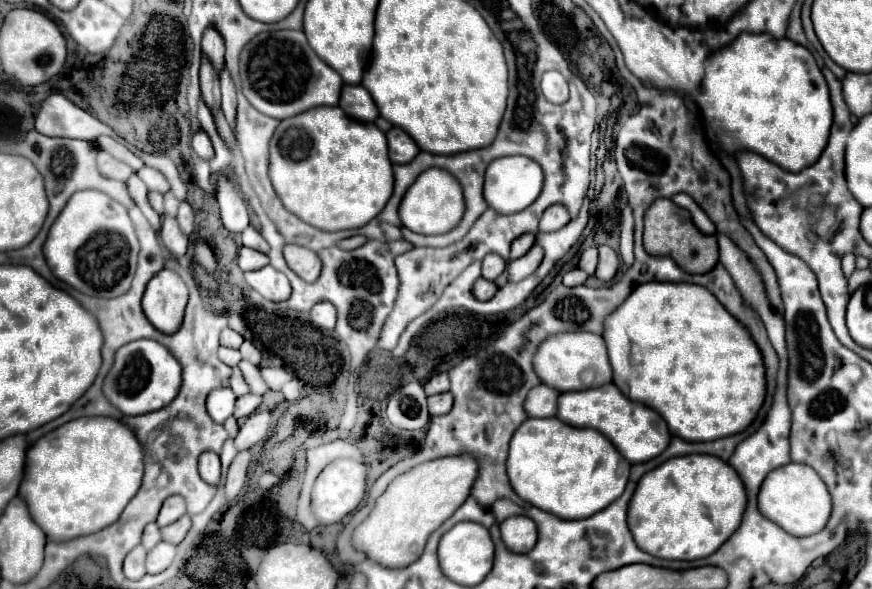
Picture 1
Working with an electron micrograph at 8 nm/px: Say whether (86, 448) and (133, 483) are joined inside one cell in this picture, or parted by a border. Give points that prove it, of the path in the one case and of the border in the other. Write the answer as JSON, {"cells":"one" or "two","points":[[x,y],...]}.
{"cells":"one","points":[[110,463]]}

